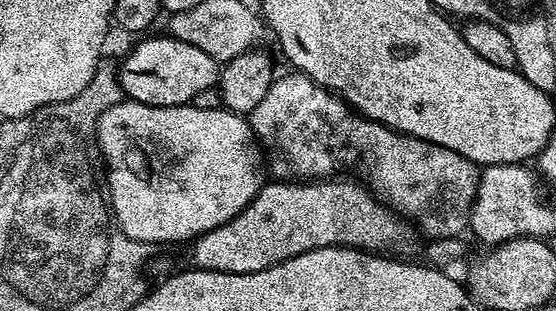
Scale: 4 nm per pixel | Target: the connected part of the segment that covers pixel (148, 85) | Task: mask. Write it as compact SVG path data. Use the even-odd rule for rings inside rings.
M169 36L145 38L138 40L143 42L136 43L122 66L120 62L117 67L118 83L129 101L153 106L184 106L193 103L198 93L215 89L220 66L208 52L200 52L200 48Z

